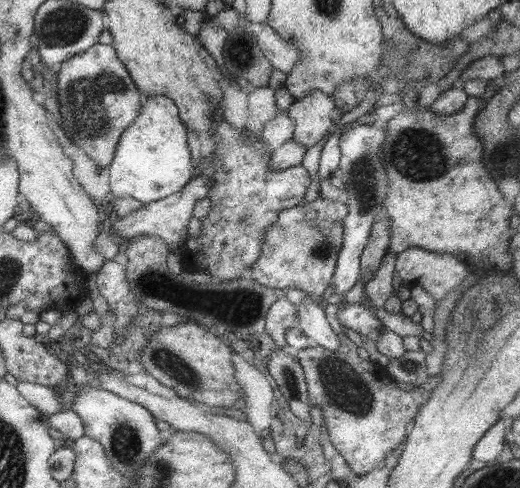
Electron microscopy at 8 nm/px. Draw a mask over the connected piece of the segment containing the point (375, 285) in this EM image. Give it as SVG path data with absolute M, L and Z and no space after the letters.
M387 252L376 270L376 275L365 283L366 296L370 304L375 307L383 307L392 296L392 279L397 262L397 254Z

